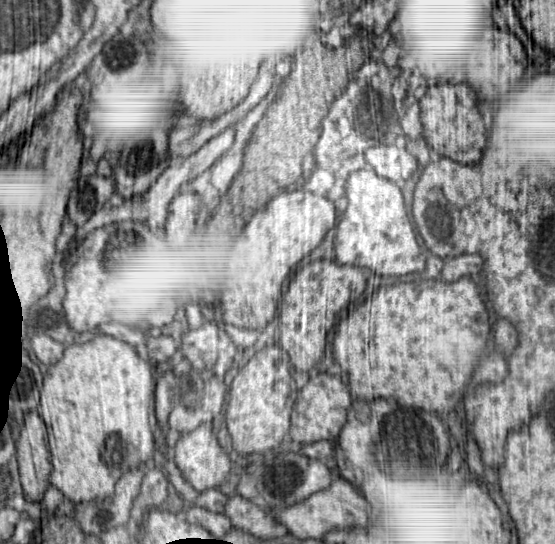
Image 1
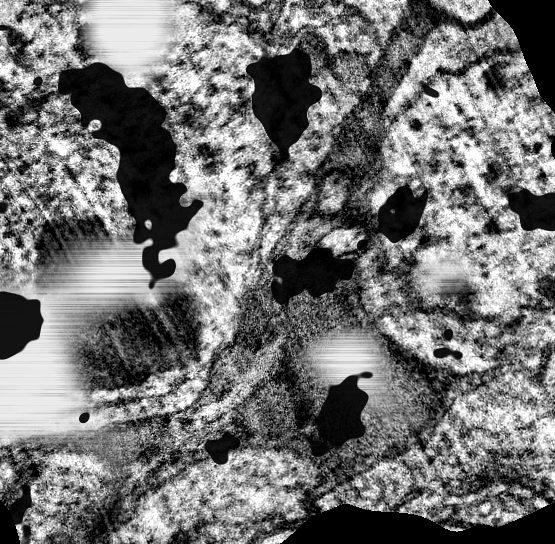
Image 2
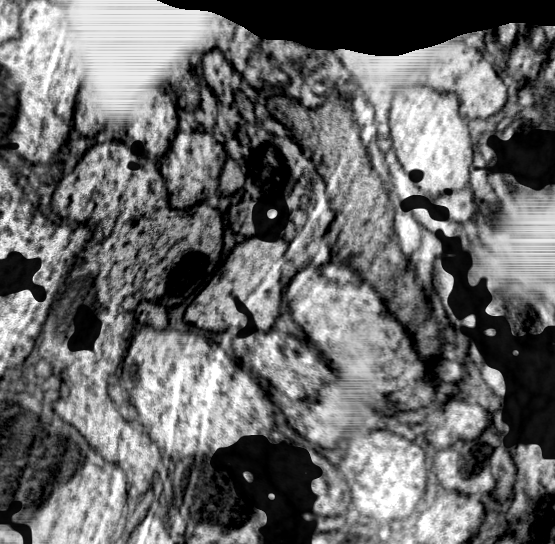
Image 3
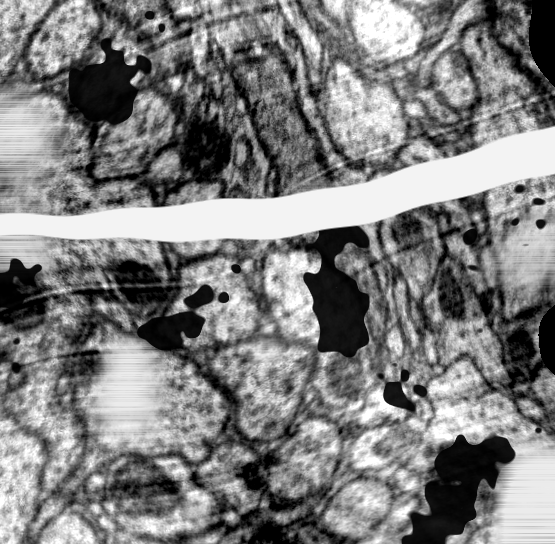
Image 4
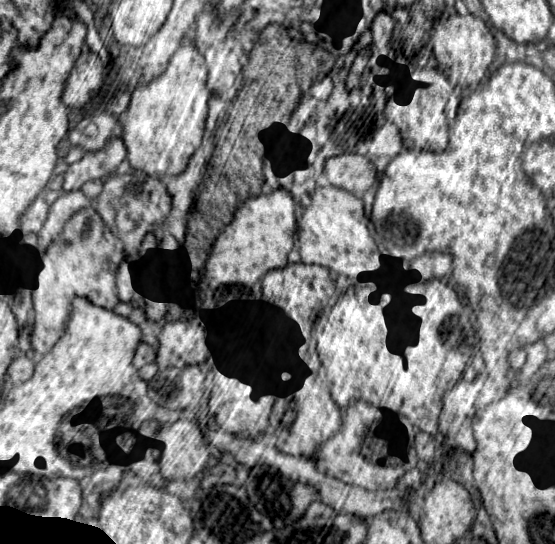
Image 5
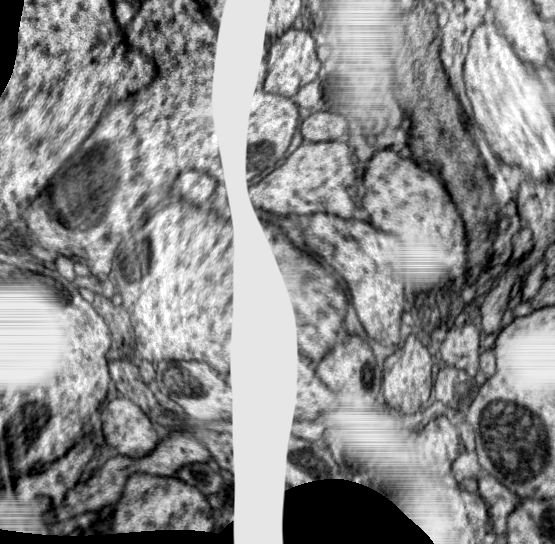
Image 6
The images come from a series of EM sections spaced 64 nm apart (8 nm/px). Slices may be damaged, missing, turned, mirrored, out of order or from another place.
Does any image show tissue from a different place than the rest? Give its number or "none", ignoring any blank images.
2

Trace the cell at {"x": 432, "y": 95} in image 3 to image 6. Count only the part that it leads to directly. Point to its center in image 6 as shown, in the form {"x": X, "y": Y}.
{"x": 511, "y": 108}

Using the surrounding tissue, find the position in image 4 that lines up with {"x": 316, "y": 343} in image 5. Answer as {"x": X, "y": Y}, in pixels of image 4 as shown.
{"x": 227, "y": 418}

